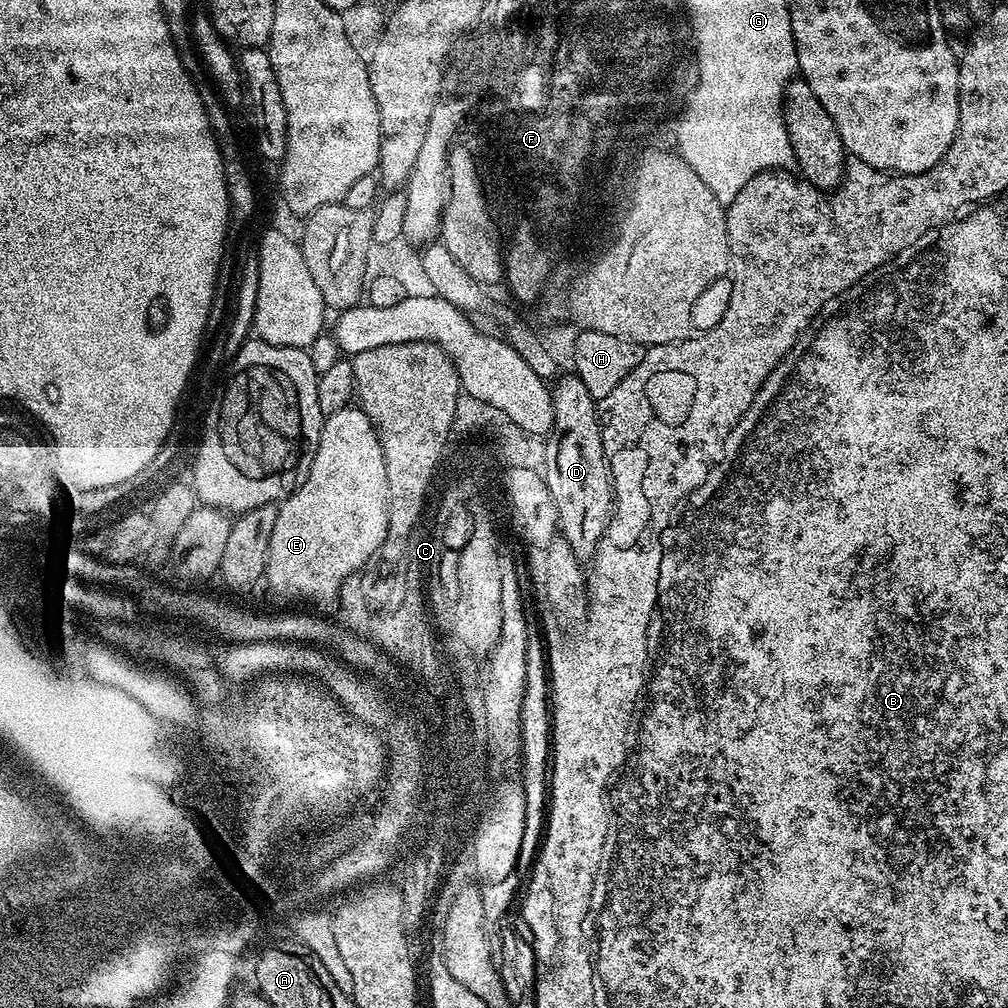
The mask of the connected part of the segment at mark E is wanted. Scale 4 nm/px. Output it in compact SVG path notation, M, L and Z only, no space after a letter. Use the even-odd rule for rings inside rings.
M358 406L338 410L324 421L310 470L297 484L296 491L276 509L274 534L270 534L270 550L264 571L266 585L278 599L293 600L296 603L293 605L311 606L316 610L335 609L343 583L348 577L357 575L379 553L387 536L387 520L386 462L380 440L376 437L376 428Z

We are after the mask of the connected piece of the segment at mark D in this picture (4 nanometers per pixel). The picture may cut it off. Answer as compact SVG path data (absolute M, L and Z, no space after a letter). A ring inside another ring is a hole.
M562 376L555 381L557 384L551 385L554 422L547 441L542 475L550 490L550 498L554 498L559 535L570 542L570 550L574 550L581 562L588 562L595 557L600 539L612 521L612 478L608 459L604 457L598 402L590 390L586 390L580 376Z

